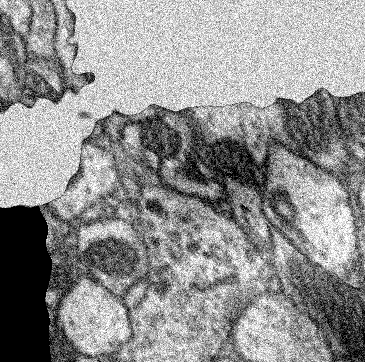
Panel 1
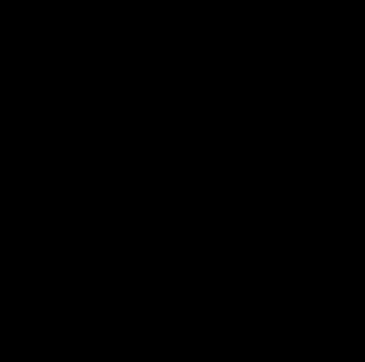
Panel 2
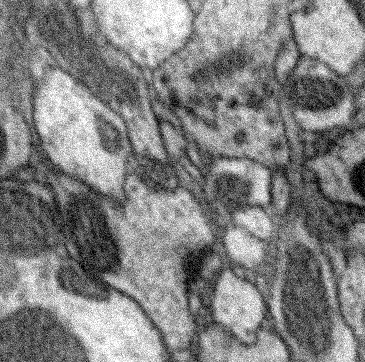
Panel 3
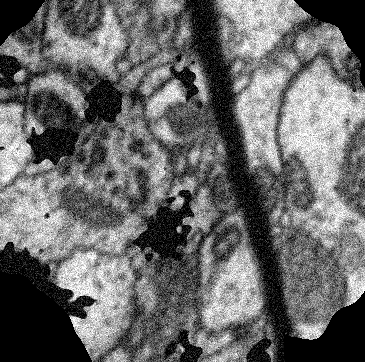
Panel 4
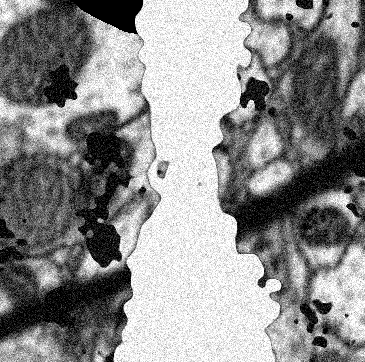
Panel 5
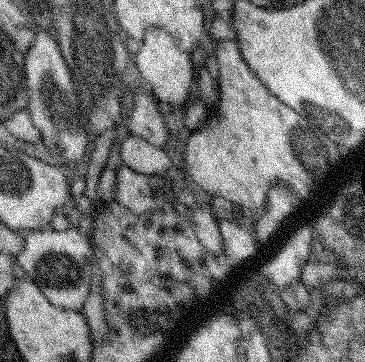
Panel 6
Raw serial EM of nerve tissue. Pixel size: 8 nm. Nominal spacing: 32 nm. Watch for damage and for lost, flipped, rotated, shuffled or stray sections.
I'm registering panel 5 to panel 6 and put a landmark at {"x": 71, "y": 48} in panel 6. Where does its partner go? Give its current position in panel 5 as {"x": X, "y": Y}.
{"x": 337, "y": 83}

